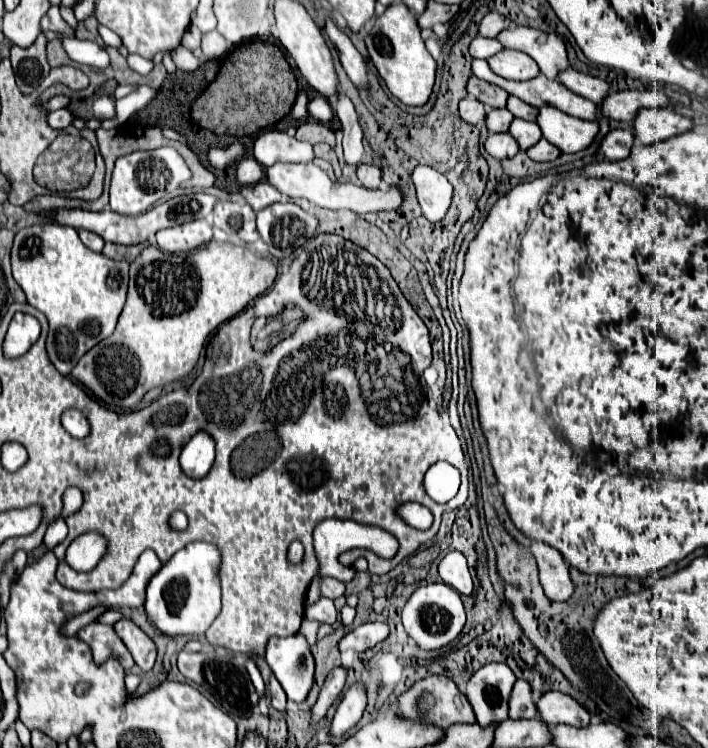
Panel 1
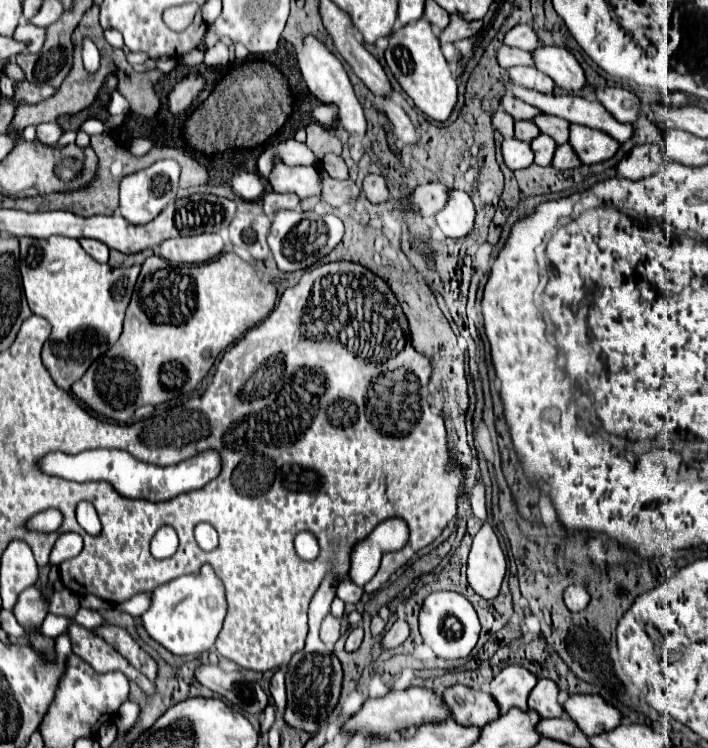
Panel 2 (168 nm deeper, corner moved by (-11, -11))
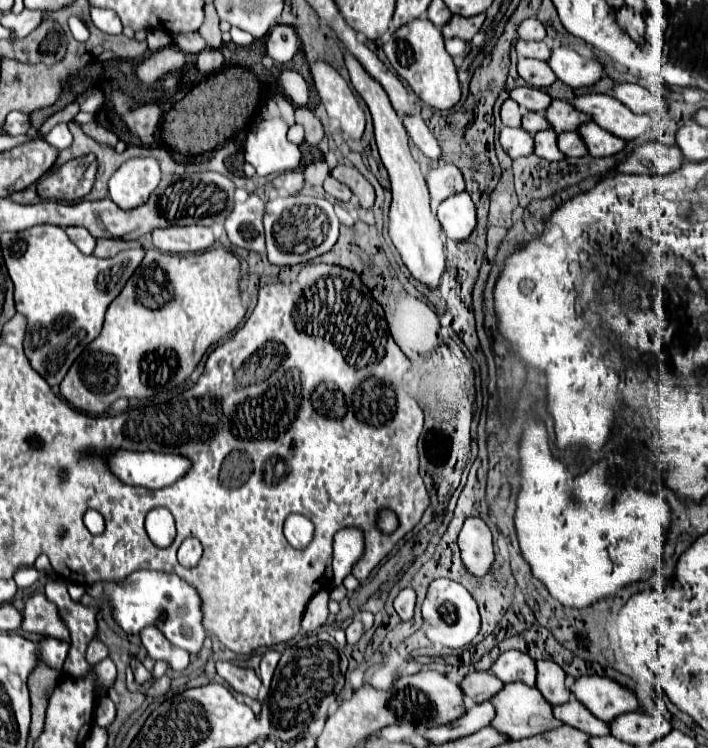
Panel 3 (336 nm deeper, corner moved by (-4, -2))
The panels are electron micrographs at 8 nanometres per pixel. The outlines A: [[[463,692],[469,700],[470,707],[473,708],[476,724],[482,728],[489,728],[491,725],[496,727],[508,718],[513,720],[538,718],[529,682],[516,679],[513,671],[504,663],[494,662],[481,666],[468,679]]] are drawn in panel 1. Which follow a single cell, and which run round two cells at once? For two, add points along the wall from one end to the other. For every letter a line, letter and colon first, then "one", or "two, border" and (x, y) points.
A: two, border (518, 679), (512, 685), (507, 701), (508, 717)

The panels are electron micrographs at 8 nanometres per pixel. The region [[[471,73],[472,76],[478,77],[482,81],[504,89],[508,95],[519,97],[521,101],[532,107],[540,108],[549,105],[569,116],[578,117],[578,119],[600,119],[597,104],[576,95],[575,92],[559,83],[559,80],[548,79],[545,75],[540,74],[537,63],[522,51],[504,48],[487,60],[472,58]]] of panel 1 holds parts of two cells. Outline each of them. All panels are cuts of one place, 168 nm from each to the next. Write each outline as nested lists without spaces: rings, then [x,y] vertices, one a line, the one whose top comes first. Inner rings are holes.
[[[504,48],[487,59],[493,73],[511,81],[527,81],[540,74],[537,63],[522,51]]]
[[[472,58],[471,73],[472,76],[478,77],[482,81],[491,83],[492,85],[496,85],[501,89],[504,89],[508,95],[519,97],[521,101],[524,101],[532,107],[540,108],[544,107],[544,105],[549,105],[550,107],[559,109],[559,111],[562,111],[562,113],[565,113],[569,116],[578,117],[578,119],[600,119],[597,104],[588,101],[588,99],[584,99],[579,95],[576,95],[575,92],[570,91],[570,89],[567,89],[565,85],[559,83],[559,80],[548,79],[548,77],[545,77],[545,75],[539,74],[537,77],[527,81],[511,81],[508,79],[503,79],[499,77],[499,75],[493,73],[493,70],[489,68],[489,64],[487,64],[487,60],[475,58]]]

